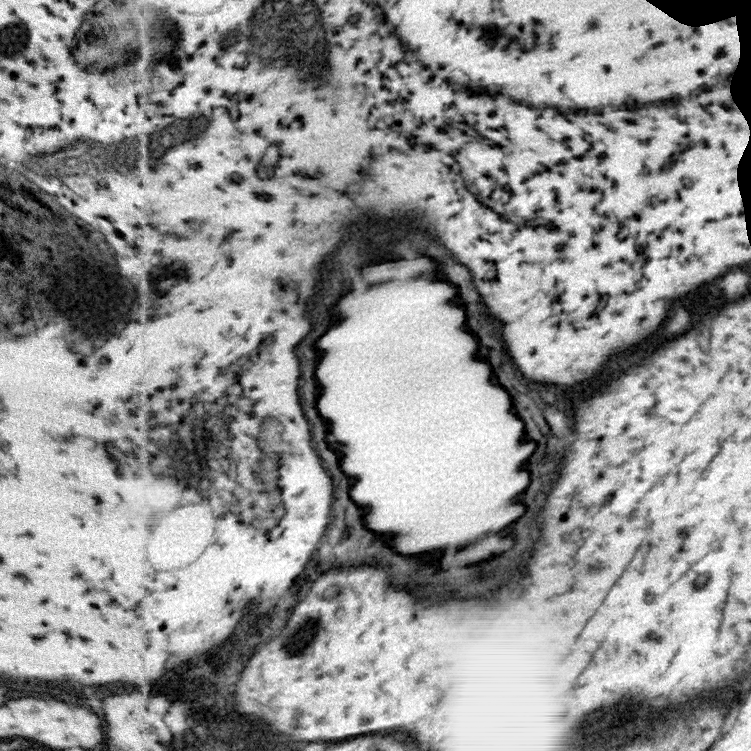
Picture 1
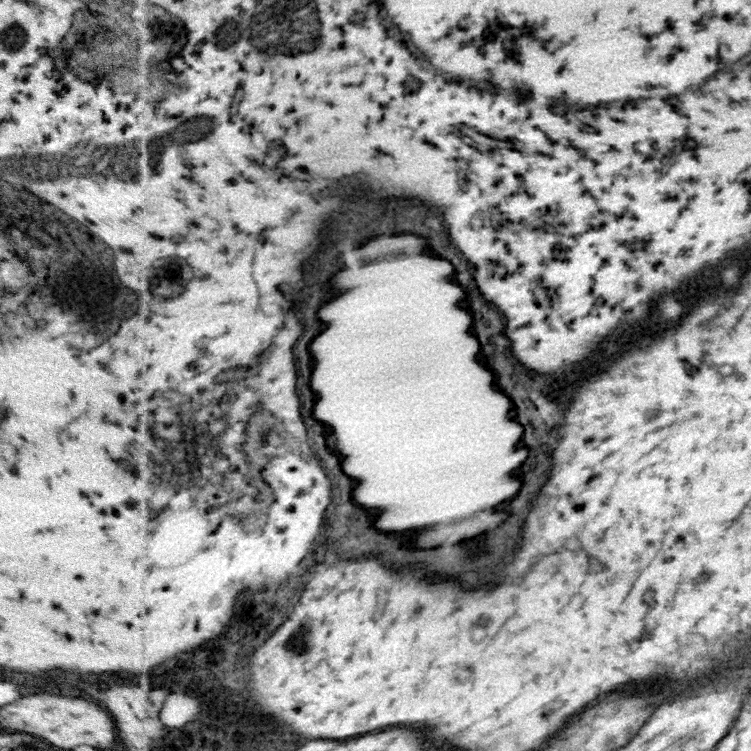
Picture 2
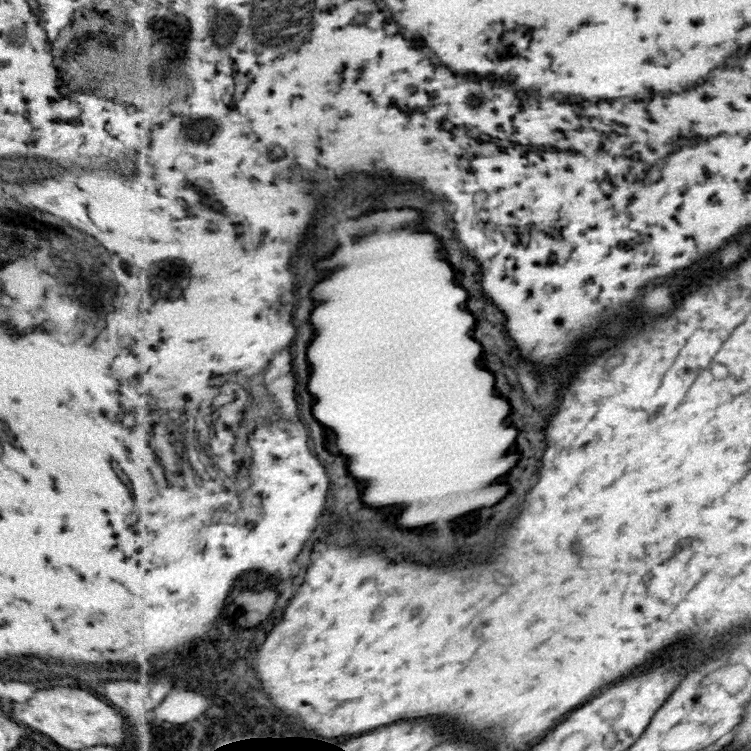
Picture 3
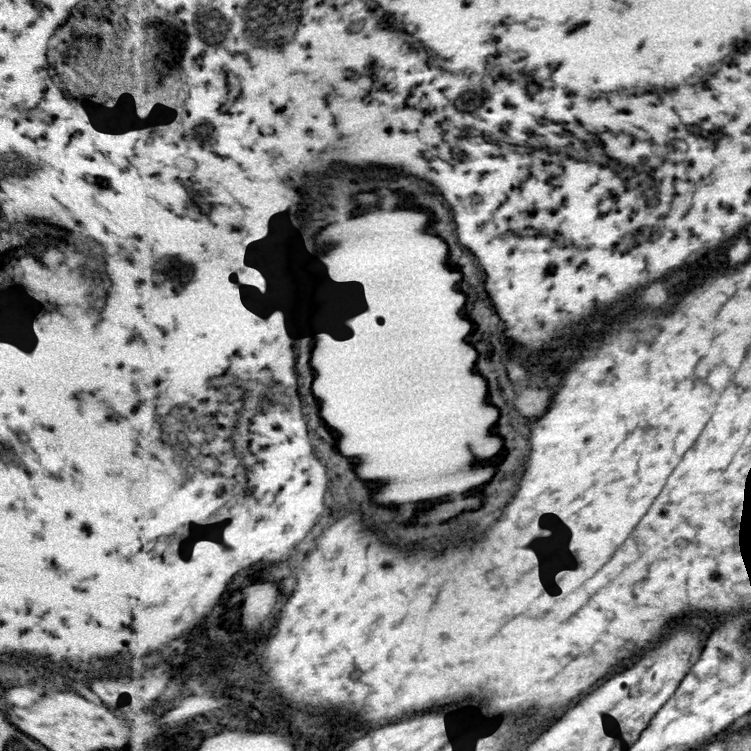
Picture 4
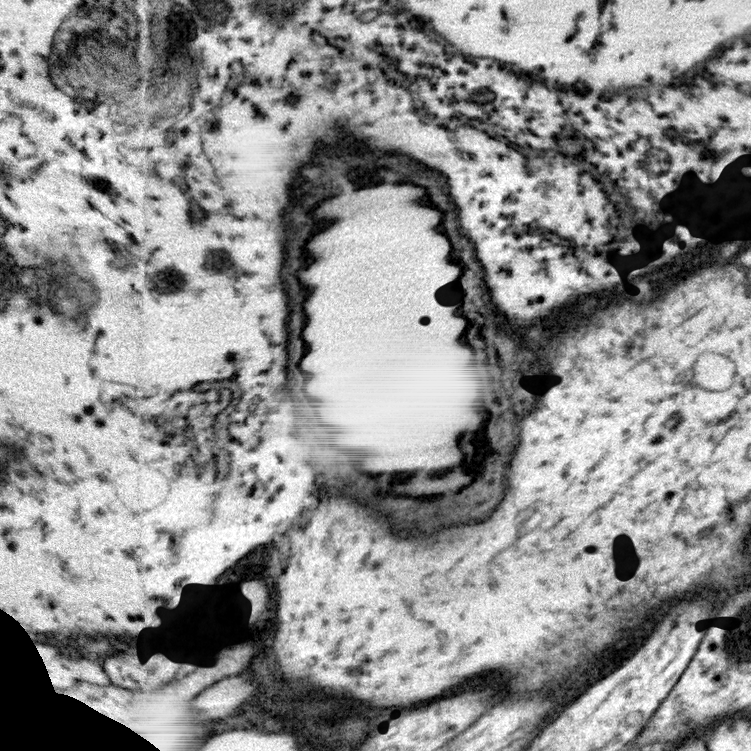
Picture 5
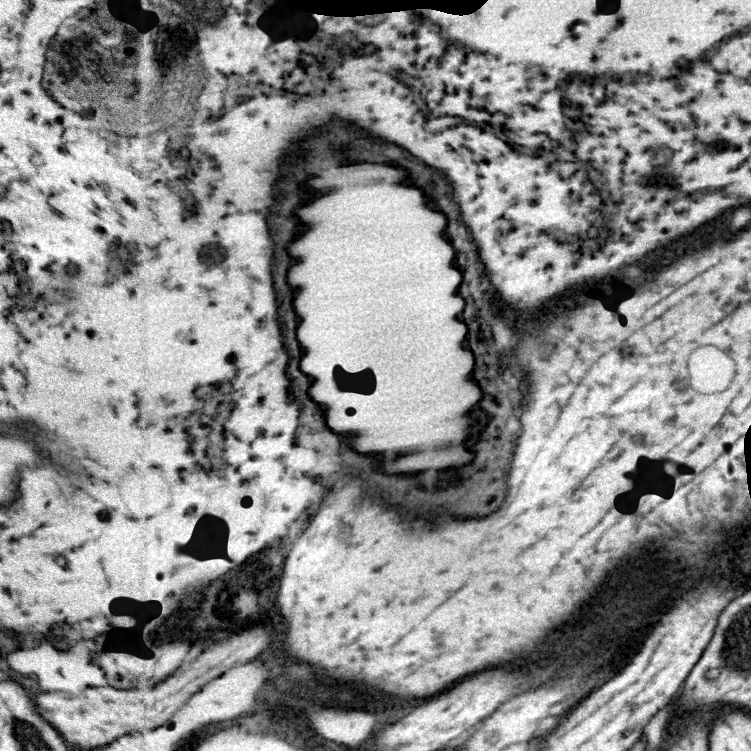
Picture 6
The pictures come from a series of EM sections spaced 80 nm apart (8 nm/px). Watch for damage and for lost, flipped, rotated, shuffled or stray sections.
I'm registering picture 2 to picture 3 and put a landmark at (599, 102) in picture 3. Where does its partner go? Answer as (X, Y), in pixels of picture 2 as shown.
(599, 102)

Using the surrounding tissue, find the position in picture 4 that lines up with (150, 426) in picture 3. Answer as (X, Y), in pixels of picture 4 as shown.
(157, 421)

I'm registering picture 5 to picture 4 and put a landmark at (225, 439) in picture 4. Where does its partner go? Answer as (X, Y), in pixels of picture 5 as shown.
(214, 435)

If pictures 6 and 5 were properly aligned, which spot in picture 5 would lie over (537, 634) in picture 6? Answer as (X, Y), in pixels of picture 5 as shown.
(535, 631)

